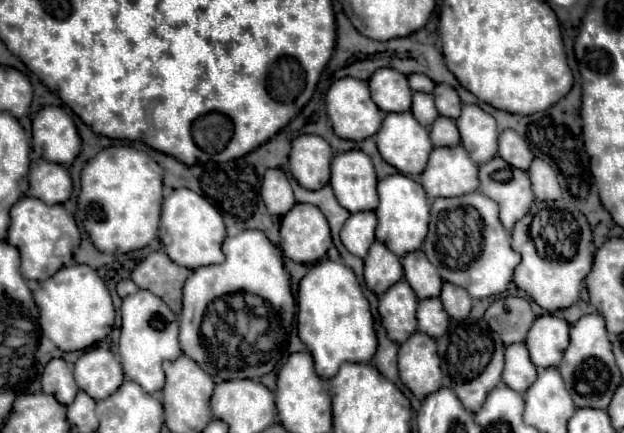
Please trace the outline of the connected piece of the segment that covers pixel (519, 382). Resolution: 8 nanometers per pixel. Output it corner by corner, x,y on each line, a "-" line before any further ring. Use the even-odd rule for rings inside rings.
511,343
505,347
505,369
503,383
517,393
525,393
535,381
537,371
529,359
525,343

